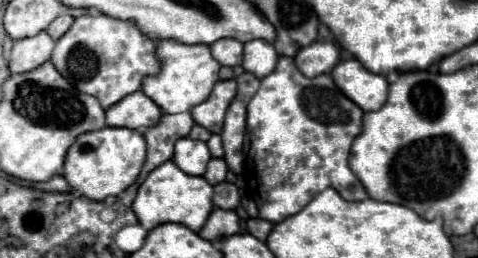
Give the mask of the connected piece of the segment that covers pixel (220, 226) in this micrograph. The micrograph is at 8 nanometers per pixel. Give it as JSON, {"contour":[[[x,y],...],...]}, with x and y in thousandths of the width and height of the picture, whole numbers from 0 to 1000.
{"contour":[[[446,806],[446,822],[437,829],[425,891],[416,899],[416,915],[425,930],[437,938],[454,938],[467,915],[483,915],[500,899],[500,845],[487,814],[462,814],[462,806]]]}

